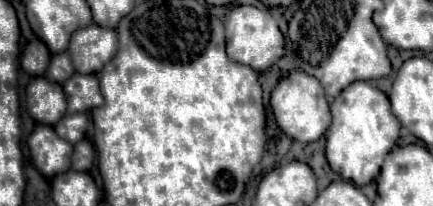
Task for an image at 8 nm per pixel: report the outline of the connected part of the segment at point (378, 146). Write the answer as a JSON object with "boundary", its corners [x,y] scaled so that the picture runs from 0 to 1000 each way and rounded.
{"boundary":[[[818,393],[762,500],[767,597],[753,646],[753,772],[771,840],[845,898],[878,840],[891,743],[915,704],[924,597],[901,539],[896,471],[850,393]]]}

